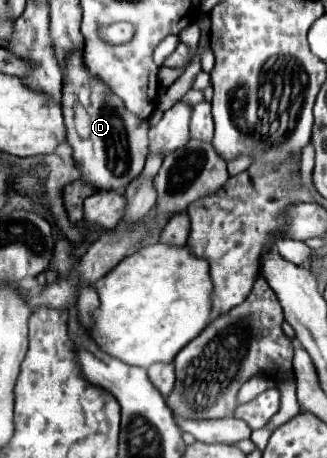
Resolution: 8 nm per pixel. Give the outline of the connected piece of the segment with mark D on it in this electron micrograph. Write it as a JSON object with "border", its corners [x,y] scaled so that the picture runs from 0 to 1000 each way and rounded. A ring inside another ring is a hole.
{"border":[[[245,107],[208,116],[196,138],[190,242],[208,277],[208,312],[226,325],[220,343],[245,365],[251,391],[294,413],[379,413],[440,369],[459,273],[404,251],[312,172],[275,164]]]}

